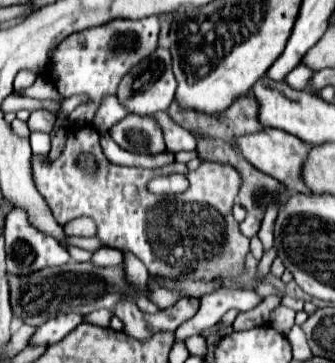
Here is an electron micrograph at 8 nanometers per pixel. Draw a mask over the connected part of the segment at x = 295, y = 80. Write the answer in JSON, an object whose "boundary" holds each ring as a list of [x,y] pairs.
{"boundary":[[[299,65],[289,73],[289,79],[285,79],[287,84],[294,89],[306,89],[311,77],[315,75],[315,71],[307,65]]]}

